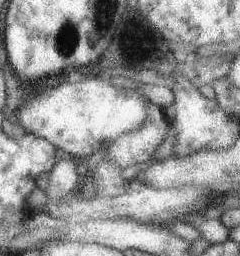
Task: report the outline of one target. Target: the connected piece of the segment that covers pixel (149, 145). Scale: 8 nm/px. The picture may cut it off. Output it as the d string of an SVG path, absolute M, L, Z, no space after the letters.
M148 103L148 115L140 127L128 131L114 139L107 147L104 159L116 163L120 169L150 160L150 155L164 139L168 131L168 121L164 108Z

